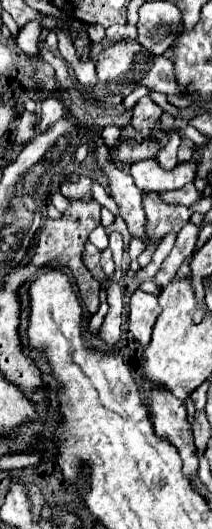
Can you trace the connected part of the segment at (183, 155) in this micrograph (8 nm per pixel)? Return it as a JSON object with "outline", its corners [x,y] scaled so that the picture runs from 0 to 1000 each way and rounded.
{"outline":[[[849,253],[854,259],[854,272],[840,282],[840,302],[844,304],[887,304],[901,301],[920,272],[887,261],[877,261],[868,255]]]}

